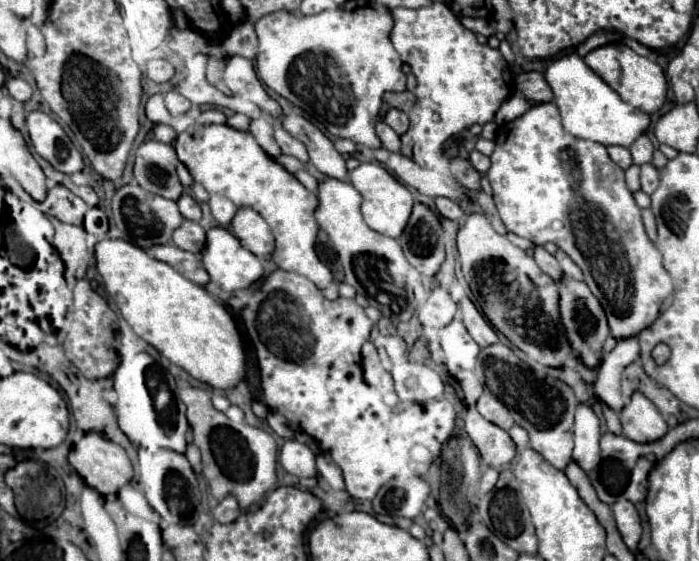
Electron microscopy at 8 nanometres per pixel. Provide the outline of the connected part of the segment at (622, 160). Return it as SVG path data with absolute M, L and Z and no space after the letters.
M613 145L613 147L607 147L607 153L609 153L609 157L611 157L621 169L629 169L629 167L633 165L633 159L631 159L631 153L629 153L627 147L617 147L617 145Z

